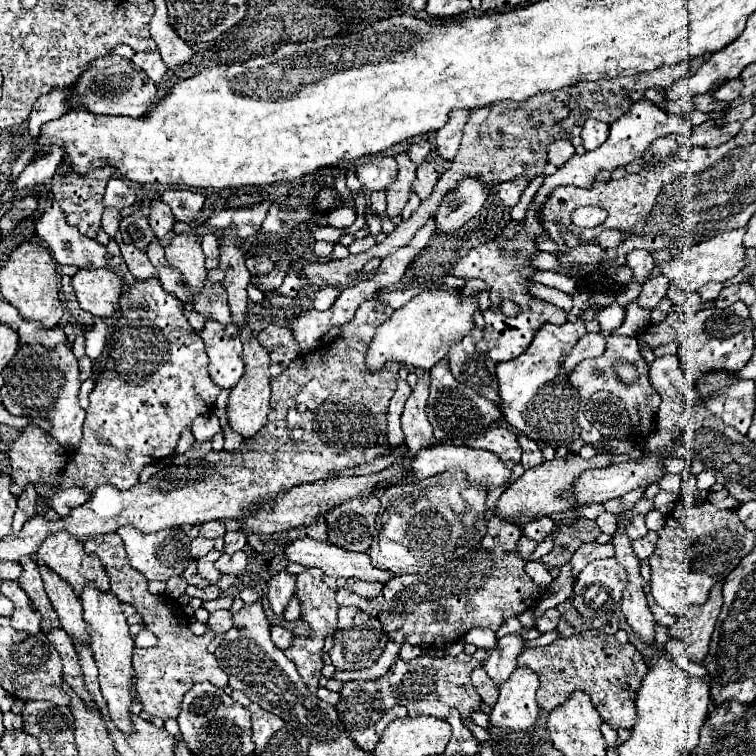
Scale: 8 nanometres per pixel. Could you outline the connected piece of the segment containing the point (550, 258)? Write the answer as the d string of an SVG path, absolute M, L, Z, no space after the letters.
M548 252L536 254L536 260L532 262L532 266L538 266L540 270L558 270L560 268L558 258L554 254L548 254Z

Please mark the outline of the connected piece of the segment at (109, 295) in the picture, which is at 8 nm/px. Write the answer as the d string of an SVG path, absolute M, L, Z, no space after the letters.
M108 268L98 270L78 270L72 276L72 286L80 306L102 318L110 318L120 308L122 284L120 276Z

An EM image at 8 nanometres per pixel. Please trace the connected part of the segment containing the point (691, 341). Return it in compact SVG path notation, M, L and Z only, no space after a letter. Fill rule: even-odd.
M734 302L728 308L708 308L696 312L690 320L680 320L676 326L674 342L678 342L678 358L680 367L684 370L687 384L696 386L696 378L700 374L712 370L742 370L754 352L754 324L750 318L750 310L744 302Z

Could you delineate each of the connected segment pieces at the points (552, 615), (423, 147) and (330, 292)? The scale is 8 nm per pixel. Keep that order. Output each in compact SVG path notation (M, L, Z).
M550 608L548 612L542 612L542 614L540 614L540 618L538 618L538 622L536 622L536 628L538 628L542 634L544 634L544 632L552 632L552 630L556 630L558 620L560 620L560 612L558 612L556 608Z
M426 140L414 142L414 144L410 146L410 150L408 150L408 156L410 156L410 160L412 160L416 166L424 164L424 160L426 160L428 154L430 154L430 142L426 142Z
M334 286L322 288L322 290L318 290L318 292L314 294L312 306L314 306L316 310L328 310L328 308L336 302L336 296L338 296L338 294L340 294L340 290L334 288Z

